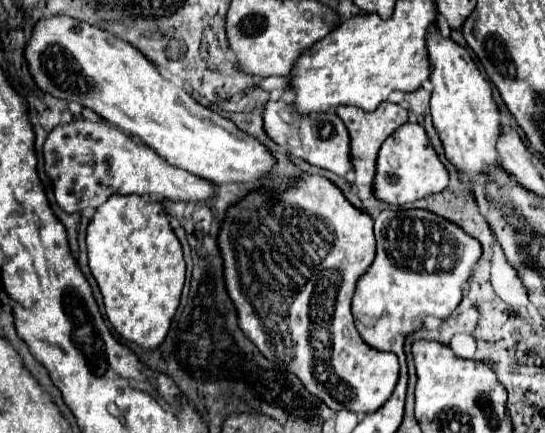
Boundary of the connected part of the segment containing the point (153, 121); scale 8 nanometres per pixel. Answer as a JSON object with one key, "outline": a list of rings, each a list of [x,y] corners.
{"outline":[[[50,16],[38,20],[34,24],[34,34],[26,42],[26,64],[30,68],[30,76],[42,92],[48,92],[56,98],[76,100],[82,106],[94,110],[106,122],[118,126],[126,134],[140,138],[146,146],[154,148],[166,162],[176,168],[182,168],[194,176],[206,178],[210,182],[252,182],[266,178],[268,170],[274,166],[274,156],[268,152],[264,144],[238,130],[230,120],[212,112],[210,108],[198,104],[190,94],[186,94],[180,86],[164,80],[156,66],[148,62],[136,48],[128,42],[116,38],[114,34],[100,30],[98,26],[90,26],[88,22],[70,18],[70,16]]]}

